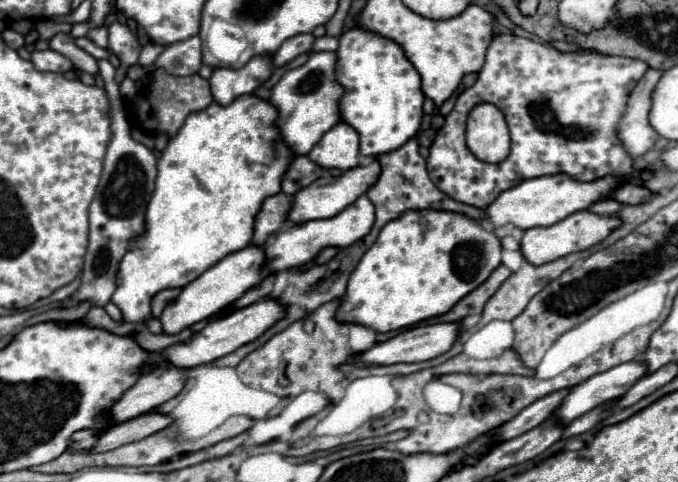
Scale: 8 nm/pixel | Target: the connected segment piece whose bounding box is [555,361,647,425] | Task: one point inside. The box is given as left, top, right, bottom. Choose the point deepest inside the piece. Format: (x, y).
(611, 384)

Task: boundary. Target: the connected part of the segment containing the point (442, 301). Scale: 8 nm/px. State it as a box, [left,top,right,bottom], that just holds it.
[337,209,501,333]

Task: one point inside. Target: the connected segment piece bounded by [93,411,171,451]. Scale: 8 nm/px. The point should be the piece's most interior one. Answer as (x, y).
(138, 428)

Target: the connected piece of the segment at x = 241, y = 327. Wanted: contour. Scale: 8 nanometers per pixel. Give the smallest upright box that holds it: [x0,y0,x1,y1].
[159,297,283,367]

